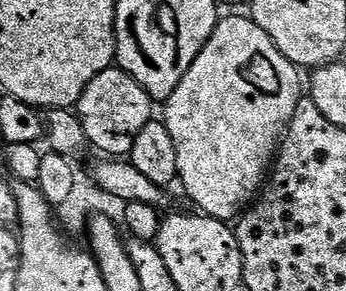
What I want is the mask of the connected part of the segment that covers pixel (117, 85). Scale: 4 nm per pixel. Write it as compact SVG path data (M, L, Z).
M115 65L100 73L90 82L88 89L84 89L76 105L76 114L84 125L84 133L91 148L99 147L101 154L106 157L126 157L140 129L152 122L153 115L150 114L154 111L153 106L155 104L150 94L128 72Z

